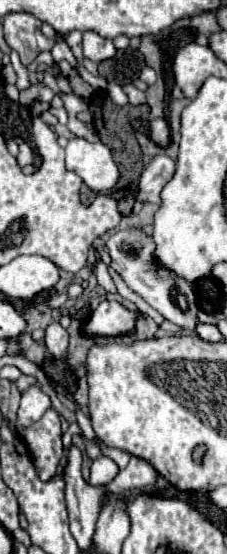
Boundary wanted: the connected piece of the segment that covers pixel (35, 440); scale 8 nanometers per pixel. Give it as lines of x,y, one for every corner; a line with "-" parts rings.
54,408
46,410
46,414
32,426
20,430
20,438
28,446
42,480
48,480
56,474
60,458
64,456
60,436
60,418

